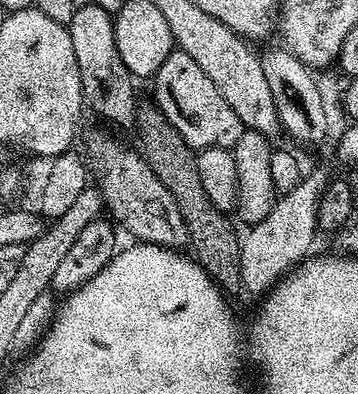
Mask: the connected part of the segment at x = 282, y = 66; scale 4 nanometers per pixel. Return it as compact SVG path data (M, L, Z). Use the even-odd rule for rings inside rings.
M277 46L260 56L262 70L265 71L266 82L269 83L270 94L274 97L275 109L283 131L294 139L314 144L327 137L326 114L322 107L322 98L316 87L317 77L313 71L305 67L291 51Z

